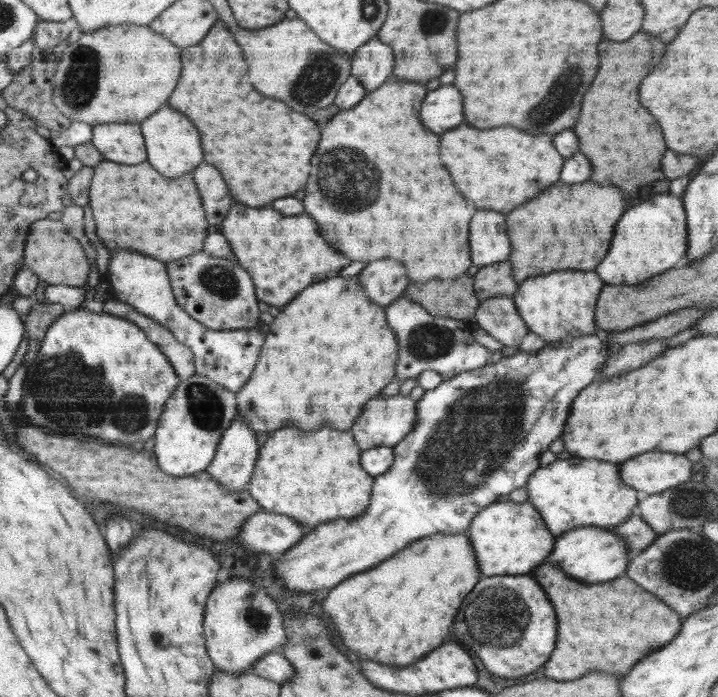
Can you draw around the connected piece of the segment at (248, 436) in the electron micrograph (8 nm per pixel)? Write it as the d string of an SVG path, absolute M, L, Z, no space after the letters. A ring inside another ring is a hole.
M237 414L222 433L214 460L206 471L228 492L247 488L258 460L259 448L252 427L242 415Z

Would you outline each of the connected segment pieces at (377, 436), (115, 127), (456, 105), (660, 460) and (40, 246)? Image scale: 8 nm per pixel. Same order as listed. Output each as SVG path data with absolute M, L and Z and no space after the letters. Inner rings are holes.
M380 392L377 396L373 396L366 402L366 406L364 406L360 416L356 418L354 424L349 429L361 451L376 446L393 447L395 444L398 444L398 442L414 428L414 424L416 424L416 406L418 400L414 400L410 395L403 396L400 393L388 396Z
M138 123L94 125L90 142L104 160L130 165L147 161L146 146Z
M440 85L438 90L428 92L420 112L422 122L436 134L444 134L450 128L462 124L462 94L456 86Z
M648 452L620 466L620 479L638 491L638 500L664 492L693 478L693 462L684 455L671 452Z
M48 217L44 220L36 220L36 228L32 228L32 234L28 236L28 242L24 248L24 264L38 276L39 280L48 284L84 286L88 278L88 260L84 256L84 250L76 237L72 240L72 236L66 238L66 234L62 236L60 232L64 232L64 228L60 224L60 230L58 230L56 220Z

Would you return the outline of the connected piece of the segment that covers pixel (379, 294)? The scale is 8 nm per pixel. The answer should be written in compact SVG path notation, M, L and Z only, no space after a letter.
M394 258L370 262L357 276L366 297L385 307L399 299L410 284L408 268Z

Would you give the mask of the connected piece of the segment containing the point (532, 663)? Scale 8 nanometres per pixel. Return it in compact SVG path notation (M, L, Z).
M527 573L490 576L480 580L464 598L464 604L460 606L460 614L456 618L458 620L452 626L456 642L464 644L463 647L468 648L467 651L472 652L472 656L480 656L486 670L502 678L532 677L532 672L548 660L556 644L554 606L550 604L542 586Z

